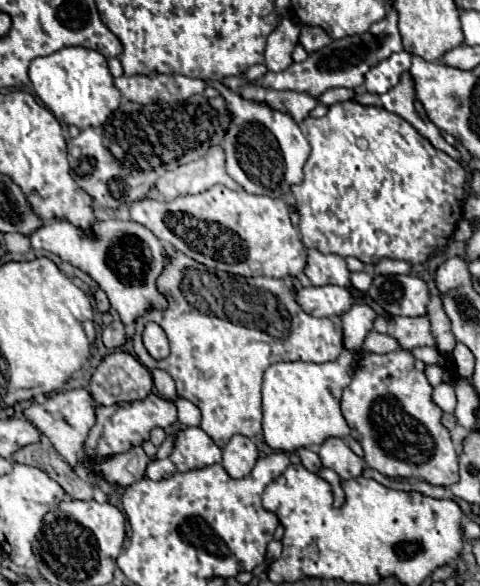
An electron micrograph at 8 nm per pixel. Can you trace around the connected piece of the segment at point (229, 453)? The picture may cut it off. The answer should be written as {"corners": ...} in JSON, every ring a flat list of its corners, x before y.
{"corners":[[236,434,230,438,230,442,222,448,224,460,222,466,232,478,244,478,254,468,254,462,258,460,258,448,252,442,252,438]]}

